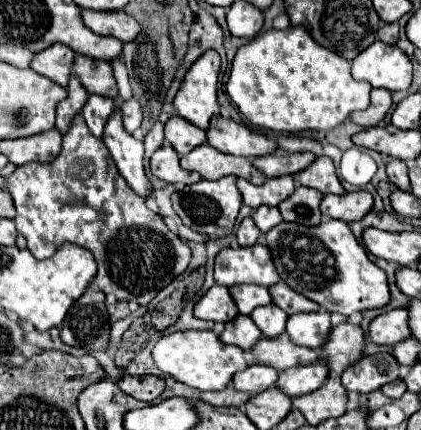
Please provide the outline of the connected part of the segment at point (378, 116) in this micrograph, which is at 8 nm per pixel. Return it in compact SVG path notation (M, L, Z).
M375 88L371 92L371 104L367 110L363 112L353 112L351 120L363 128L371 128L371 126L379 126L379 122L383 122L385 114L391 108L391 92L385 88Z

